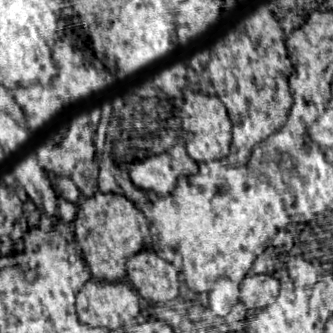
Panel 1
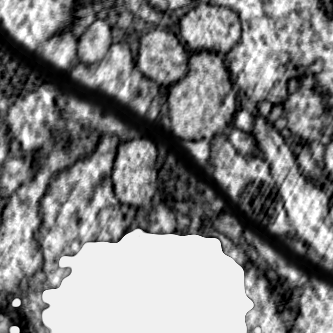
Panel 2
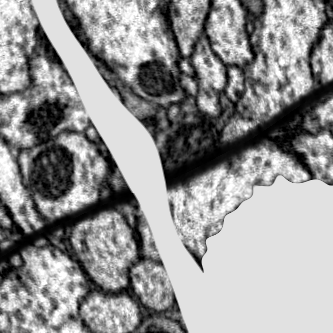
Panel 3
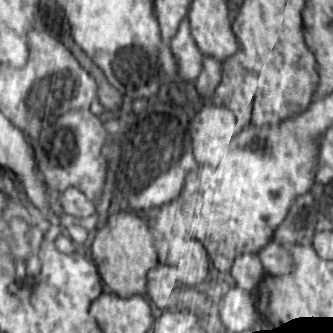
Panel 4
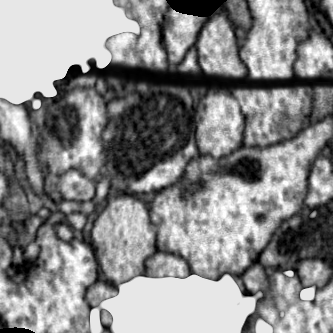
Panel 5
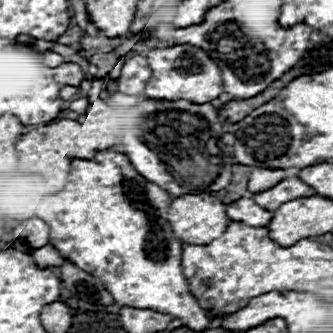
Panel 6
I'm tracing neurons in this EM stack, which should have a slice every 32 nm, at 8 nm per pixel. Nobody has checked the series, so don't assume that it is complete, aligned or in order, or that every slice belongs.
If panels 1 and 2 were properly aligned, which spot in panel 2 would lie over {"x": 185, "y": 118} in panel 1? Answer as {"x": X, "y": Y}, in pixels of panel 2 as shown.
{"x": 153, "y": 182}

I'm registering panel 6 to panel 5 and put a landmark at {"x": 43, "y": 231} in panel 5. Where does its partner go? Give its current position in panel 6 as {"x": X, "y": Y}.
{"x": 72, "y": 69}

